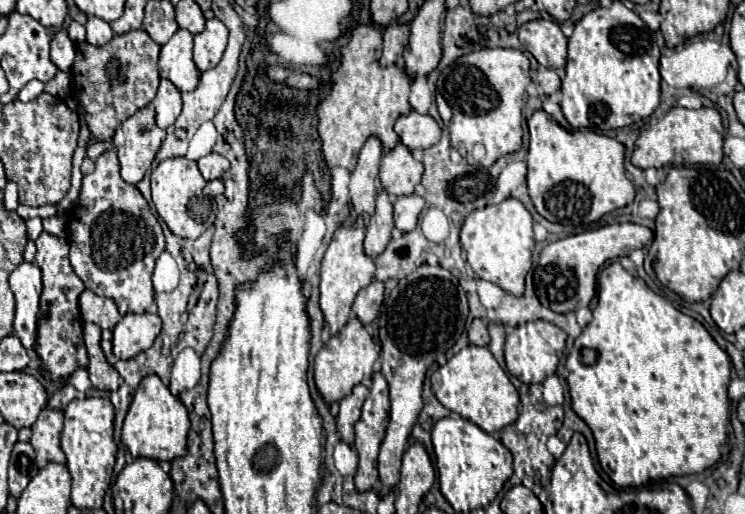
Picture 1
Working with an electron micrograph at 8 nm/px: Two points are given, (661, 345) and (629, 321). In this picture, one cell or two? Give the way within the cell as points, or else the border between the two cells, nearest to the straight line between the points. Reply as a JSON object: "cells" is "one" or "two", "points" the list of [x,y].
{"cells":"one","points":[[643,332]]}

